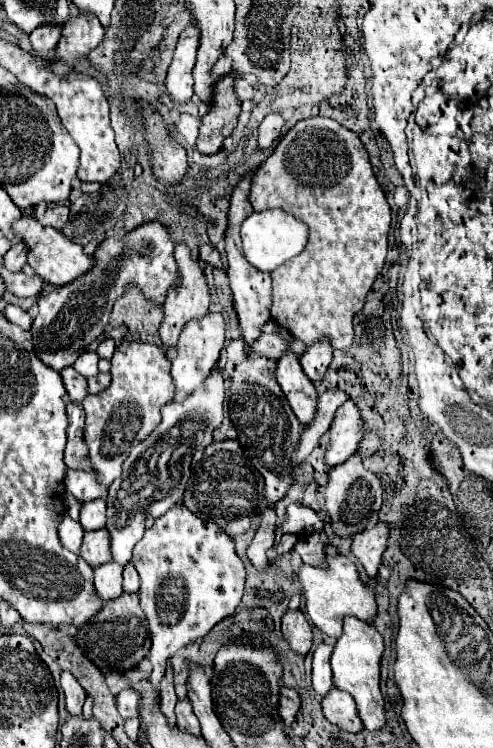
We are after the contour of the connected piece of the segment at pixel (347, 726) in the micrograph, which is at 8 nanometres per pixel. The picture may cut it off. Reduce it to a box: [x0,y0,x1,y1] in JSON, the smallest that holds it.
[322,688,364,732]

